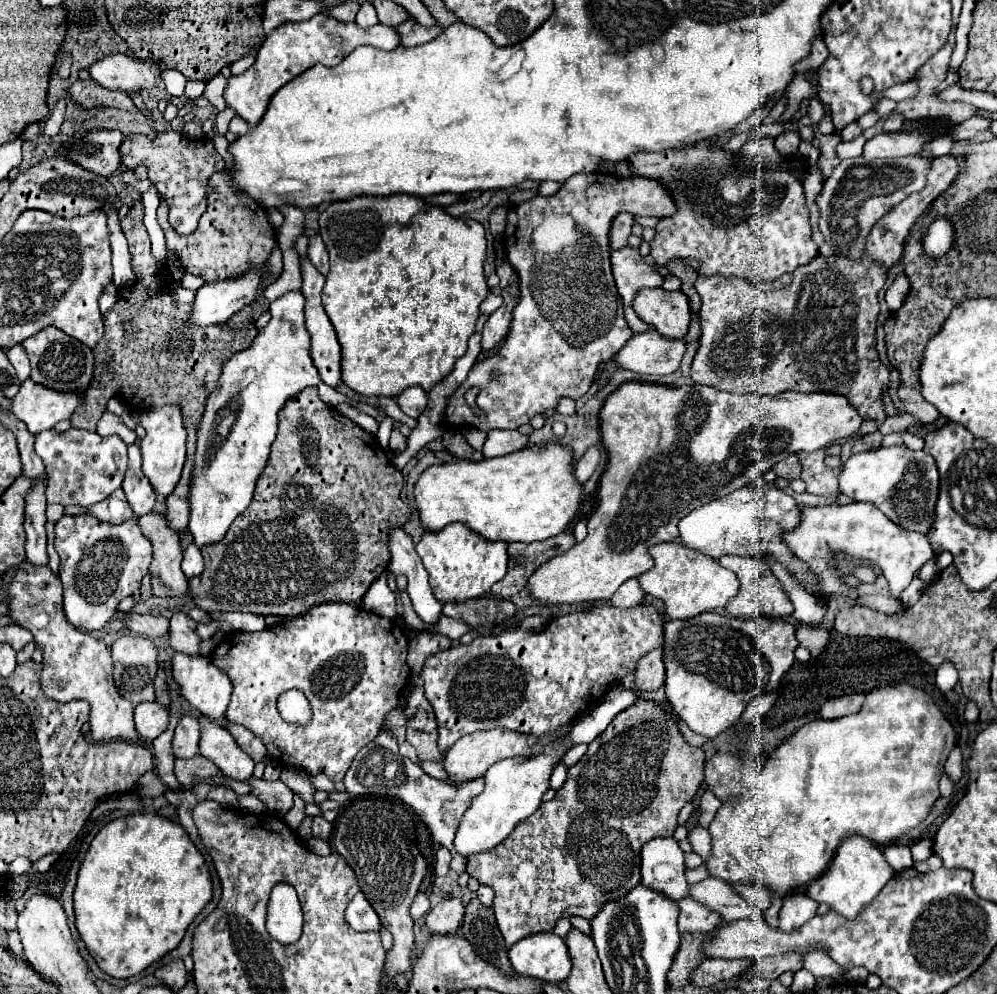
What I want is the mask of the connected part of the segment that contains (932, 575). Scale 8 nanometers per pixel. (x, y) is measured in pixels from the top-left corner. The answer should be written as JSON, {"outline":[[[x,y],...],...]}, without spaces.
{"outline":[[[937,554],[927,563],[925,563],[917,572],[917,576],[926,584],[930,584],[937,577],[939,570],[936,566]]]}

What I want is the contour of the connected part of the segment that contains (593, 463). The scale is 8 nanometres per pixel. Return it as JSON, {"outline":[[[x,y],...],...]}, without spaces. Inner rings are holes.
{"outline":[[[587,448],[583,458],[575,462],[575,478],[579,484],[585,484],[589,480],[589,476],[597,468],[597,462],[599,462],[599,448]]]}

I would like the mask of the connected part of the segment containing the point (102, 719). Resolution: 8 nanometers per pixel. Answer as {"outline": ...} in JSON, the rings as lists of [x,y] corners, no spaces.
{"outline":[[[27,560],[19,564],[11,584],[7,588],[9,618],[29,630],[33,640],[43,652],[41,688],[49,700],[71,702],[87,700],[91,705],[93,719],[89,719],[92,740],[113,740],[123,738],[137,742],[141,740],[133,724],[133,706],[123,700],[113,684],[111,652],[107,646],[87,632],[71,628],[63,614],[63,590],[61,580],[49,566],[33,566]]]}

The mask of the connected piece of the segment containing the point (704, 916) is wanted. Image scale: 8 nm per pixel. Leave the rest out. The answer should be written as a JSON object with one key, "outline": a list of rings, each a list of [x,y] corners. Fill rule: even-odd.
{"outline":[[[683,898],[677,904],[679,904],[679,934],[711,932],[721,924],[721,918],[715,912],[711,912],[709,908],[691,898]]]}

